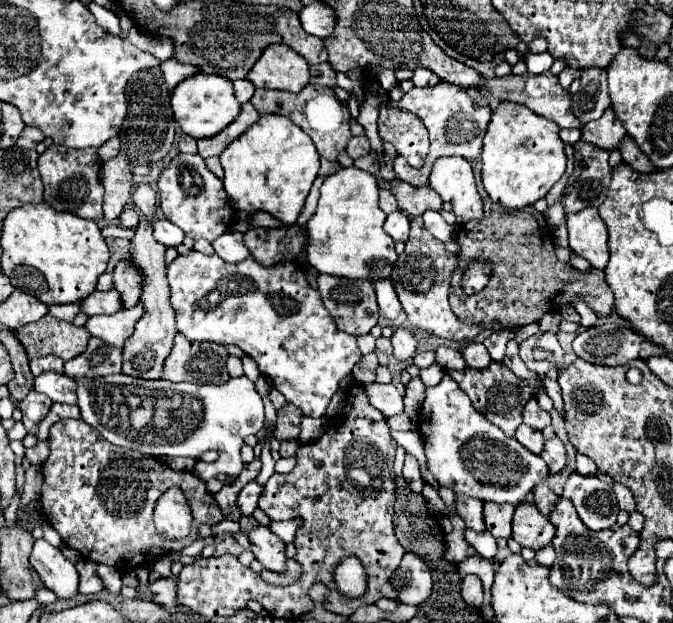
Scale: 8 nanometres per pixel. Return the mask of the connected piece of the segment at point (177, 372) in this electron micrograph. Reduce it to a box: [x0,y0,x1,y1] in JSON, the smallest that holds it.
[162,333,228,383]

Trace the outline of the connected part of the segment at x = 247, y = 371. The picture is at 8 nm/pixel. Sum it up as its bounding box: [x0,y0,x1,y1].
[242,355,260,383]

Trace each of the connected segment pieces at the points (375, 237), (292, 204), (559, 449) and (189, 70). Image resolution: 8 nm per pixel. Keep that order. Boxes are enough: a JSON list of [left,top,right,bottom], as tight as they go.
[[306,167,398,283],[220,113,320,225],[540,437,566,473],[160,59,200,91]]

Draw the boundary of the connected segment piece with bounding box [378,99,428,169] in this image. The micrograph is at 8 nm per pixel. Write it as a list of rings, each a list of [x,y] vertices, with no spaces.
[[[386,101],[380,105],[380,117],[378,117],[378,135],[382,141],[392,143],[396,151],[416,169],[424,165],[426,153],[428,153],[428,133],[422,121],[414,115],[402,109],[390,109],[386,107]]]

